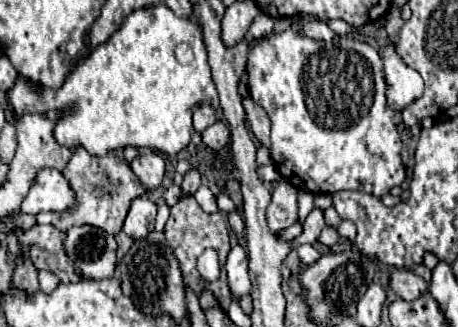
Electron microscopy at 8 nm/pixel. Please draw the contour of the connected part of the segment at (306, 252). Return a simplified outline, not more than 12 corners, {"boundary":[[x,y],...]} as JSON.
{"boundary":[[312,244],[296,248],[302,264],[314,264],[320,252]]}

